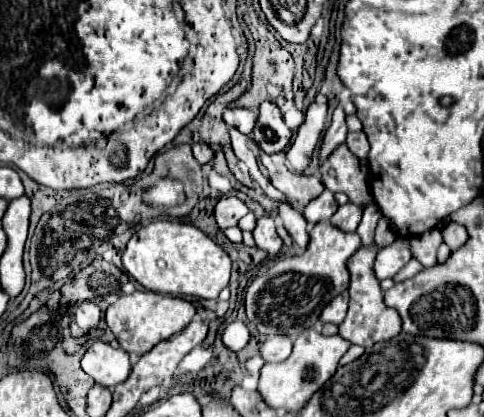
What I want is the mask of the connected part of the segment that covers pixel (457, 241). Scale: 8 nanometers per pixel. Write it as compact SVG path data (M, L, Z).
M448 225L442 231L442 235L444 235L444 243L448 243L448 247L452 251L456 251L458 247L462 247L466 243L466 239L468 239L468 233L466 233L464 225Z

